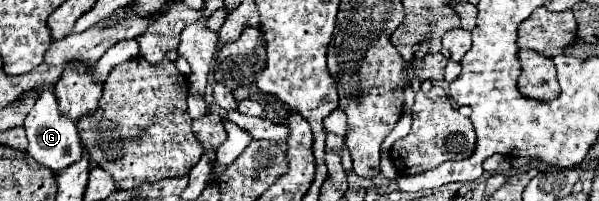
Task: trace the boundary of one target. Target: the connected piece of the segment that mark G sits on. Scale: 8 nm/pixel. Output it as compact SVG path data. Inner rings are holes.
M42 91L36 99L36 105L26 115L26 137L28 137L28 153L42 165L46 165L52 171L66 169L68 165L80 161L84 147L76 129L76 123L72 119L62 117L58 111L58 101L50 91Z

